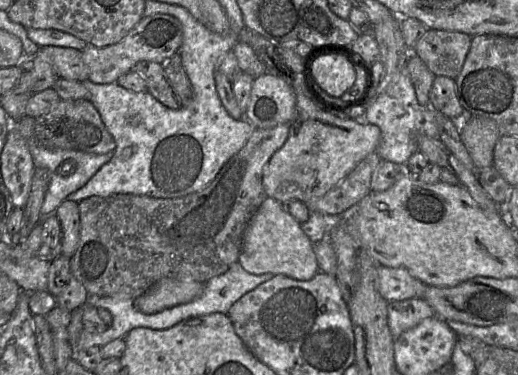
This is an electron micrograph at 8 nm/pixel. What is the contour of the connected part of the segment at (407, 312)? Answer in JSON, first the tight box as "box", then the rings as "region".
{"box":[387,298,435,340],"region":[[[423,298],[388,302],[387,314],[389,330],[394,340],[424,319],[435,316],[434,310]]]}

